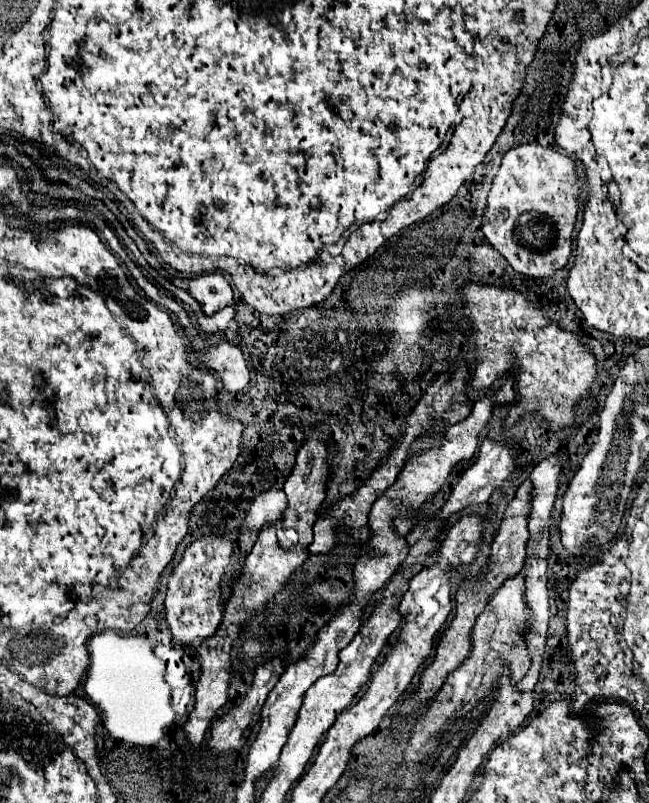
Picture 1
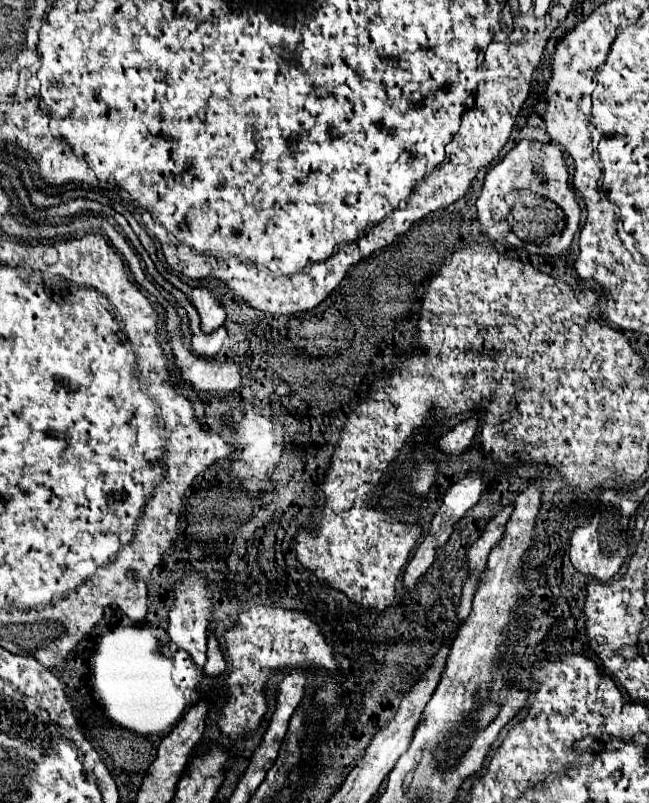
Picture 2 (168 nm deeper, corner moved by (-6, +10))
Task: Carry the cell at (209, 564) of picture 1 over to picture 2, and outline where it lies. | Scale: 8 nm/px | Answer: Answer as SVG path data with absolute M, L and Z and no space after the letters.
M189 575L185 583L177 583L175 587L175 603L169 613L169 637L181 649L185 649L193 661L203 667L207 661L207 625L211 619L211 599L207 597L207 585L203 575Z

